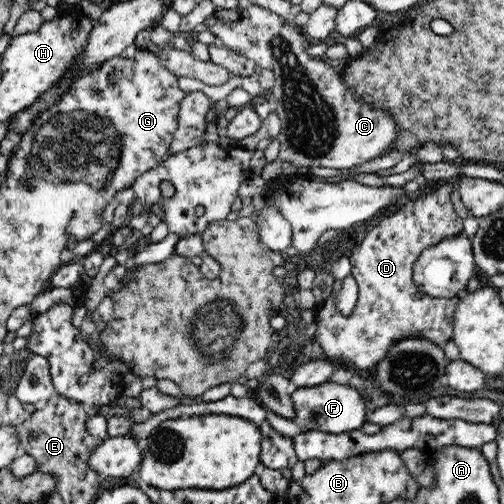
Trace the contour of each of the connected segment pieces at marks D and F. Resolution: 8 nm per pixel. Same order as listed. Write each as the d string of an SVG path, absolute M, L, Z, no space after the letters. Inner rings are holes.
M450 180L422 199L412 197L407 204L393 209L366 234L360 246L352 250L349 258L350 275L358 283L358 300L348 315L336 308L341 279L333 286L332 296L320 304L314 313L318 323L315 340L322 346L325 357L350 360L356 368L374 370L378 360L386 356L390 344L404 338L428 338L444 346L453 336L453 316L459 297L433 297L422 292L413 281L413 264L429 246L445 238L463 233L463 219L454 211L452 191L456 188Z
M328 381L314 386L295 387L291 399L296 417L310 431L316 430L338 435L352 430L359 430L367 421L364 400L358 390L350 387L350 385Z

